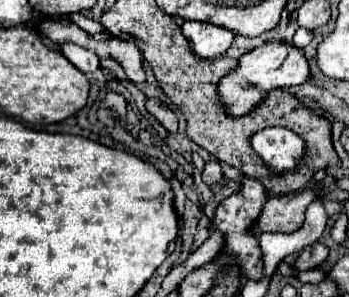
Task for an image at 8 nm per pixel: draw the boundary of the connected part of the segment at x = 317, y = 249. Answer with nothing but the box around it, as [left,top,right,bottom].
[294,243,328,271]

